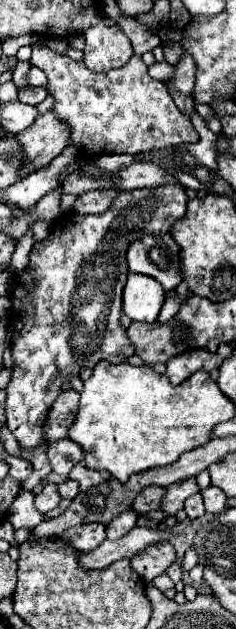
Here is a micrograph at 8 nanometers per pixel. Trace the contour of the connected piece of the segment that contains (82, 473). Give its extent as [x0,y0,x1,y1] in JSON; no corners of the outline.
[68,462,110,492]

